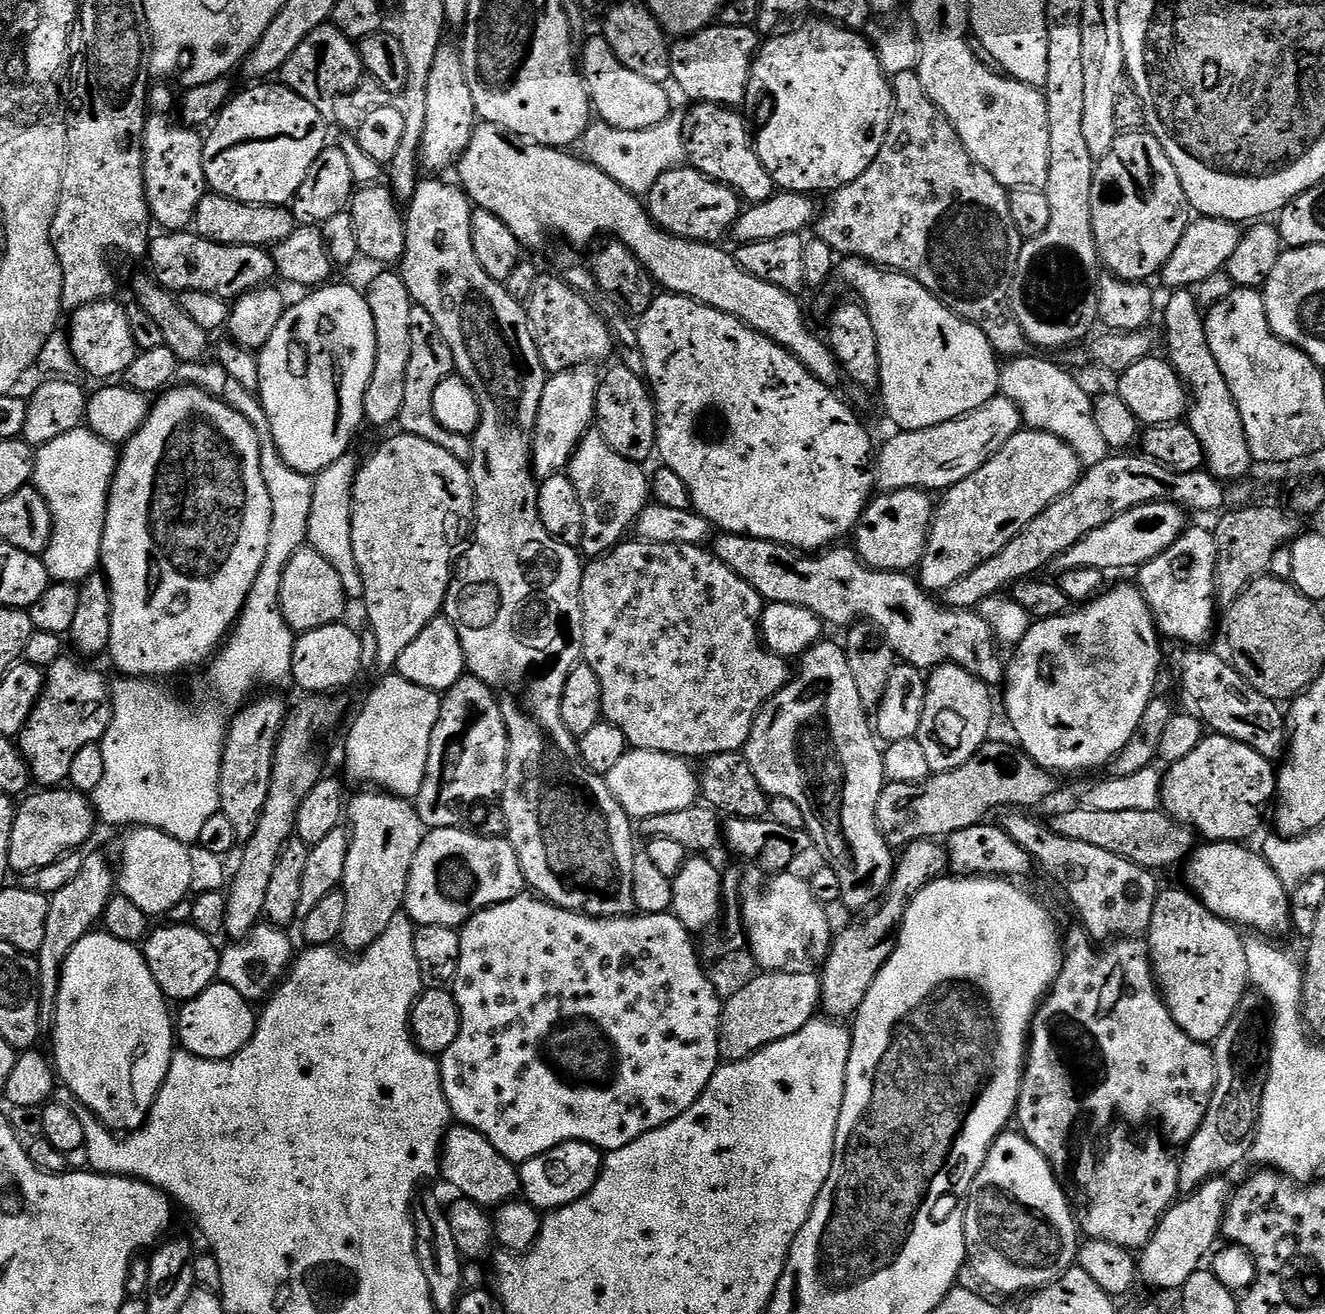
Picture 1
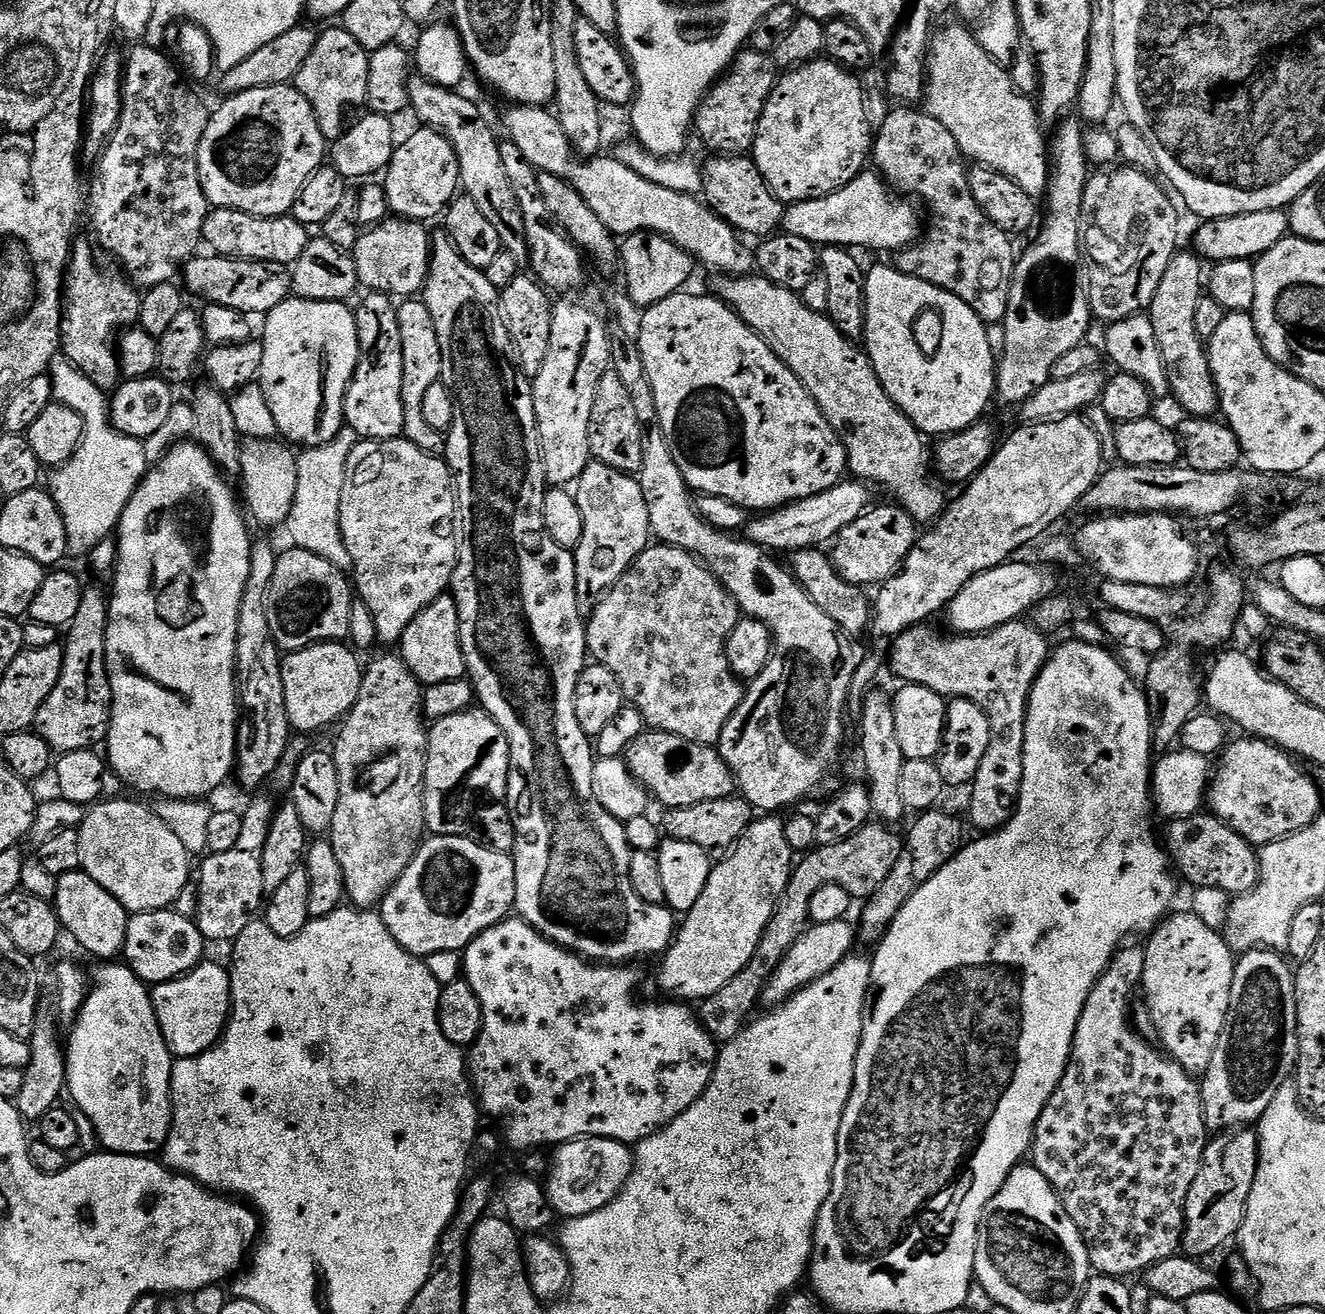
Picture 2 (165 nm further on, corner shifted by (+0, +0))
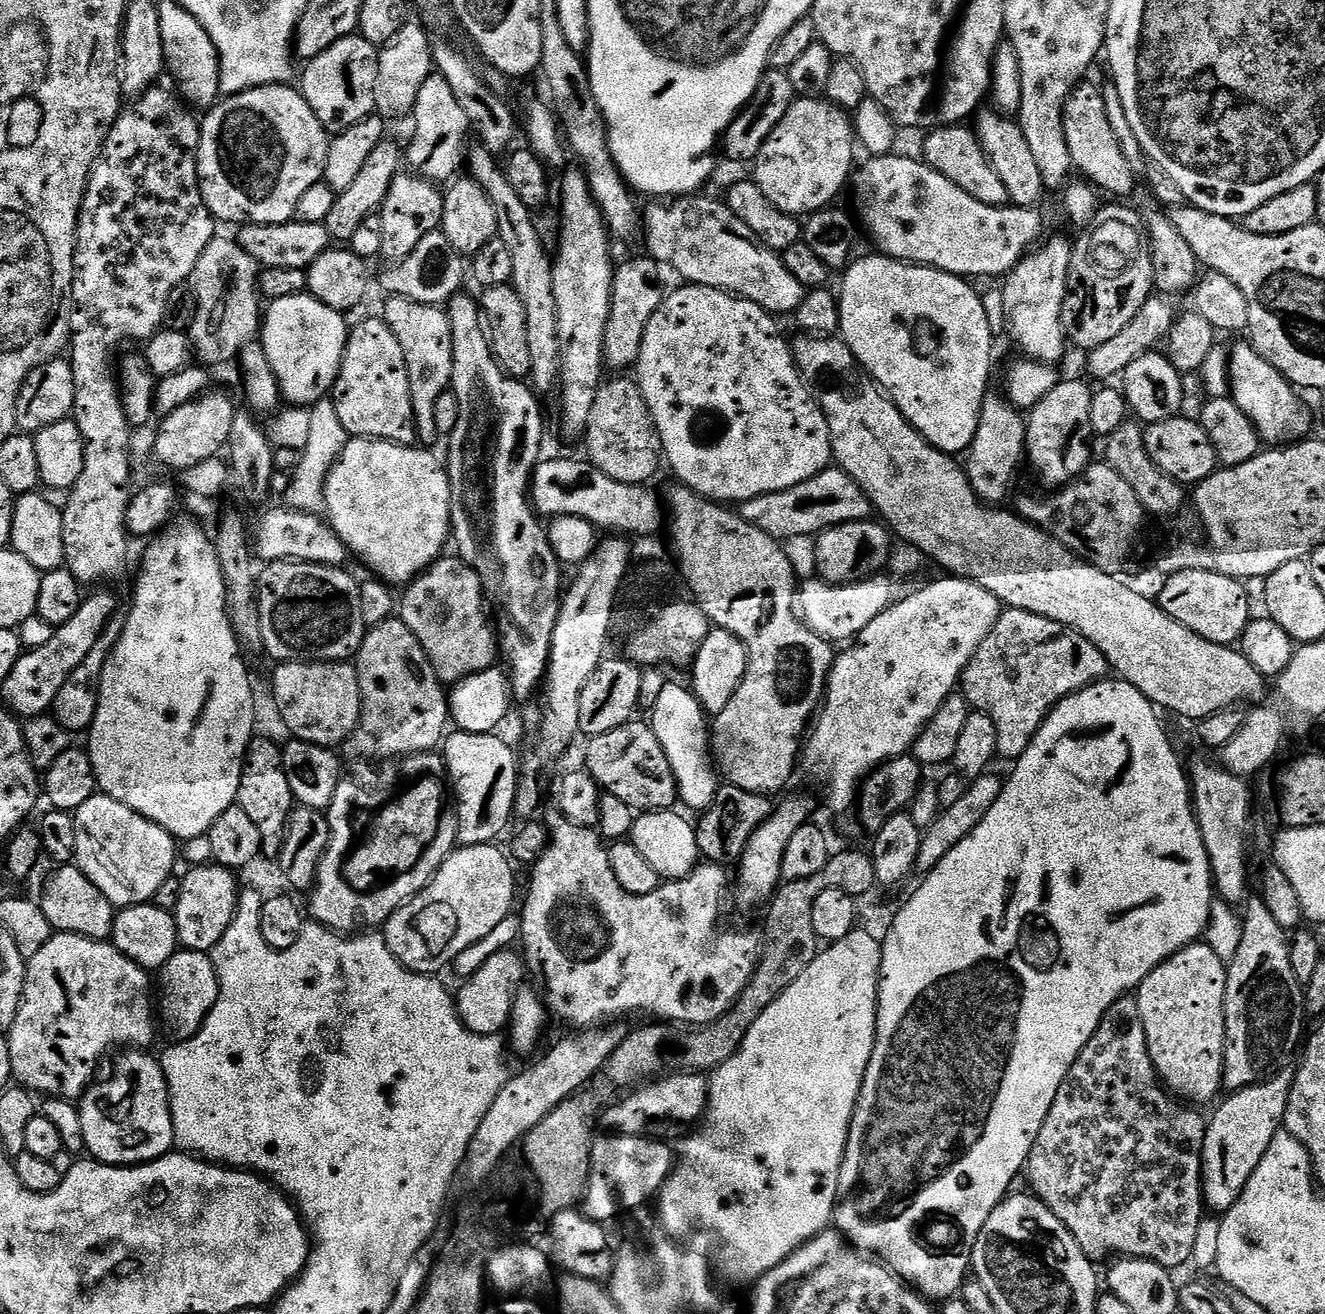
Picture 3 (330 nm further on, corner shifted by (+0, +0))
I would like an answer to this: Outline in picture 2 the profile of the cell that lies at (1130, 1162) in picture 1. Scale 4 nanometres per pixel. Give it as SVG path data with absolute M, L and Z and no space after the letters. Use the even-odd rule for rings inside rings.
M1105 968L1097 978L1078 1018L1068 1068L1038 1118L1030 1149L1031 1159L1036 1159L1034 1167L1050 1181L1084 1235L1091 1267L1117 1278L1129 1278L1181 1251L1186 1236L1186 1198L1198 1178L1210 1139L1199 1083L1163 1051L1155 1052L1130 1023L1128 999L1132 989L1142 984L1136 976L1144 979L1143 972L1109 972Z

